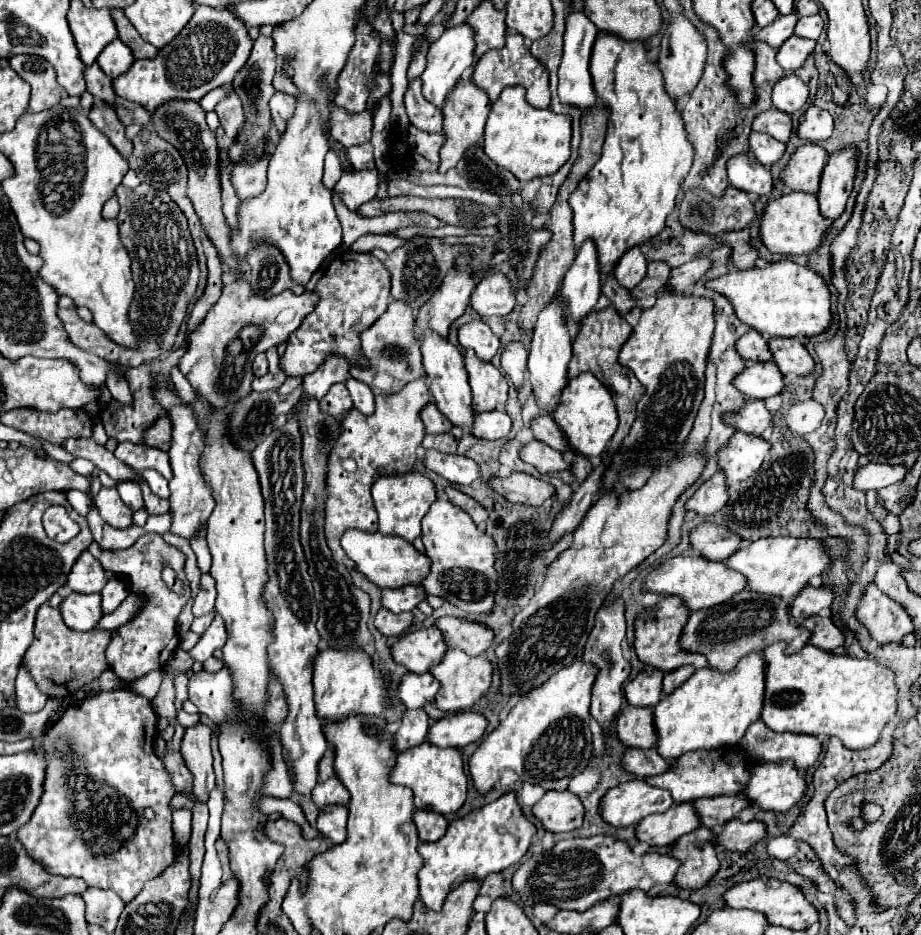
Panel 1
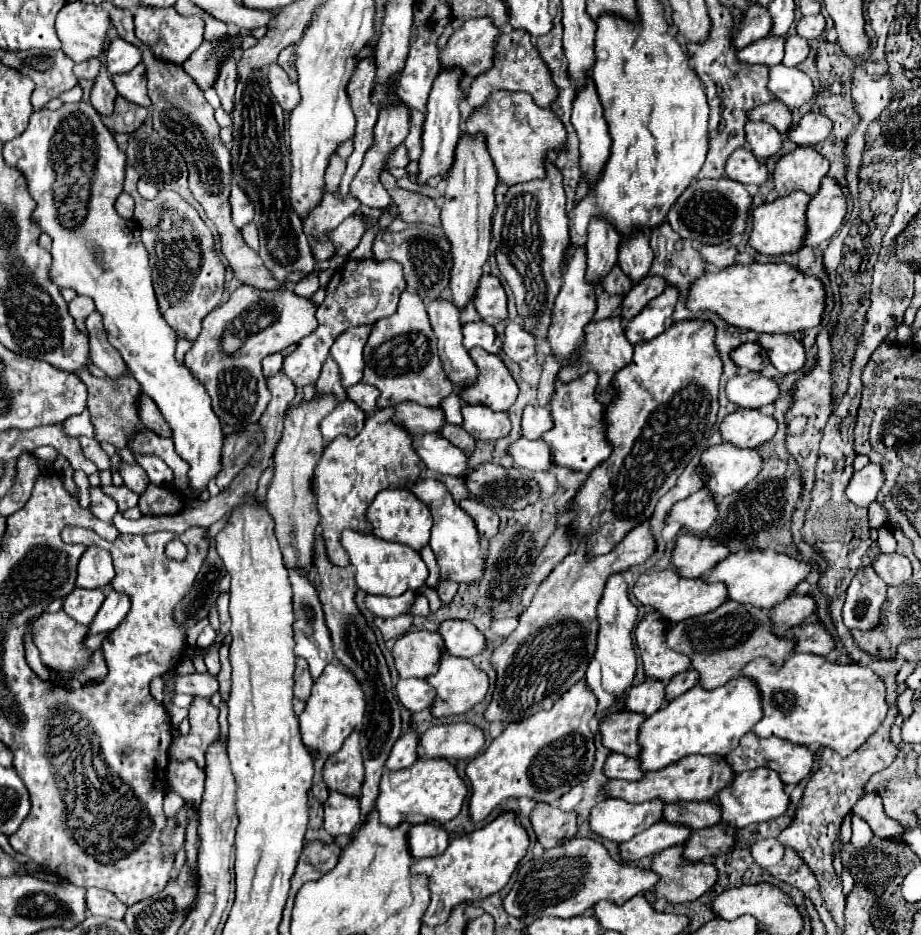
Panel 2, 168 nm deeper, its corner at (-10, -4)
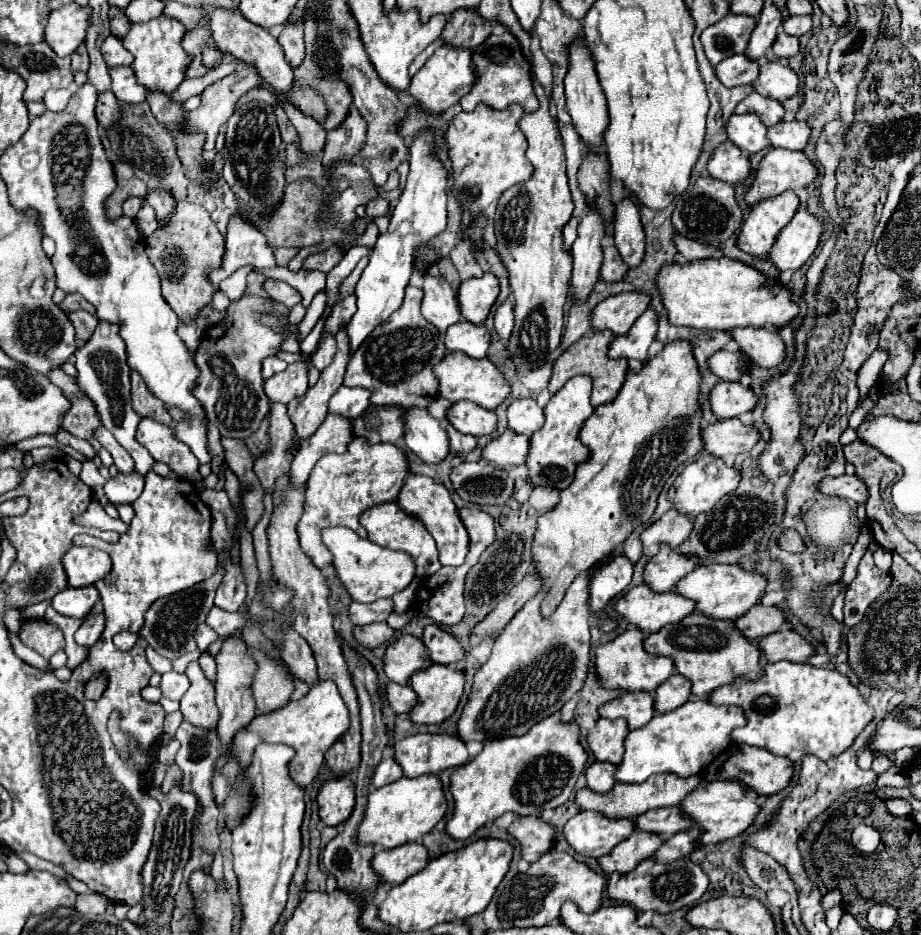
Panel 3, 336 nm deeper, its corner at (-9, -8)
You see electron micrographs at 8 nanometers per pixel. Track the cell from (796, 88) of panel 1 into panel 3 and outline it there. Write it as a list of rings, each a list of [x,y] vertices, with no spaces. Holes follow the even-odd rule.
[[[761,62],[759,76],[757,76],[753,88],[761,96],[769,96],[769,98],[783,102],[799,90],[799,78],[789,66],[785,66],[781,62]]]

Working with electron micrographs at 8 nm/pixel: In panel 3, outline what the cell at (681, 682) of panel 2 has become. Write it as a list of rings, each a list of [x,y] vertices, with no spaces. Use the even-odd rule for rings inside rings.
[[[673,672],[657,690],[655,690],[655,710],[657,712],[671,712],[687,702],[691,694],[691,682]]]

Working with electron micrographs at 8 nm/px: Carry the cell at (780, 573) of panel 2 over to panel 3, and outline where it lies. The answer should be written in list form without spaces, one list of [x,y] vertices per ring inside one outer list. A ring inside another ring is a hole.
[[[709,564],[709,566],[697,566],[687,576],[683,576],[683,580],[675,584],[673,592],[693,600],[695,612],[703,616],[711,616],[715,620],[735,620],[743,616],[751,606],[759,604],[765,586],[767,580],[761,574],[747,572],[737,564]]]

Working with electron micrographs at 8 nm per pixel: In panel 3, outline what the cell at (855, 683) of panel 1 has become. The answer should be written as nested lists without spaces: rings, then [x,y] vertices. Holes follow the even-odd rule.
[[[795,662],[767,664],[765,674],[757,682],[739,678],[711,692],[709,702],[715,706],[737,706],[747,716],[747,724],[731,732],[735,744],[765,748],[775,756],[801,750],[819,760],[835,758],[853,744],[857,734],[873,718],[871,708],[849,678],[841,676],[837,670]]]

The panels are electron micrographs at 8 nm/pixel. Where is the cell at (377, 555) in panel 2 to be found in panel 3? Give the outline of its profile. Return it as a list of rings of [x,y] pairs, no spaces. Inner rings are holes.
[[[339,526],[325,528],[321,532],[321,538],[323,544],[333,554],[335,576],[339,578],[339,582],[345,586],[345,590],[355,602],[373,602],[379,598],[389,598],[405,590],[415,578],[415,562],[411,560],[411,556],[381,548],[367,538],[359,538],[355,532],[347,528],[339,528]]]

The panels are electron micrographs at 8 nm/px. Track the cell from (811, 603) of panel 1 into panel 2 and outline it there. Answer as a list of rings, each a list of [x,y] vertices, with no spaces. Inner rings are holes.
[[[792,596],[778,604],[772,612],[774,632],[784,636],[790,628],[800,626],[808,616],[816,612],[816,600],[812,596]]]

